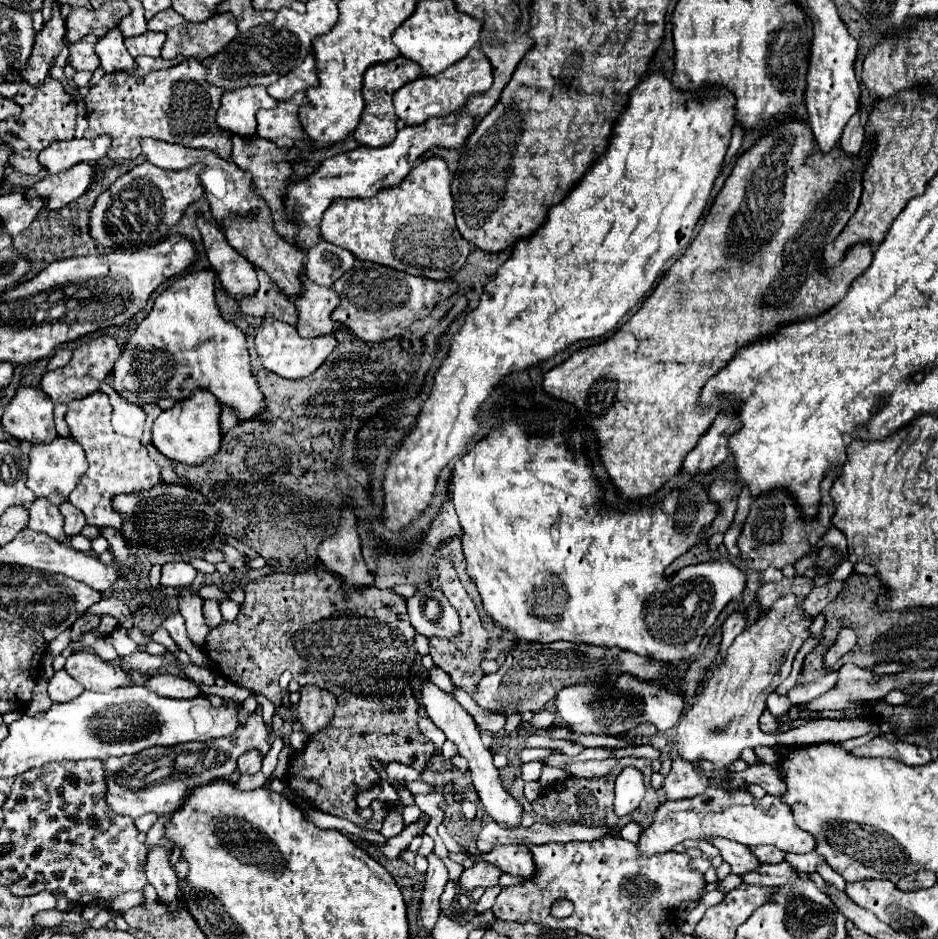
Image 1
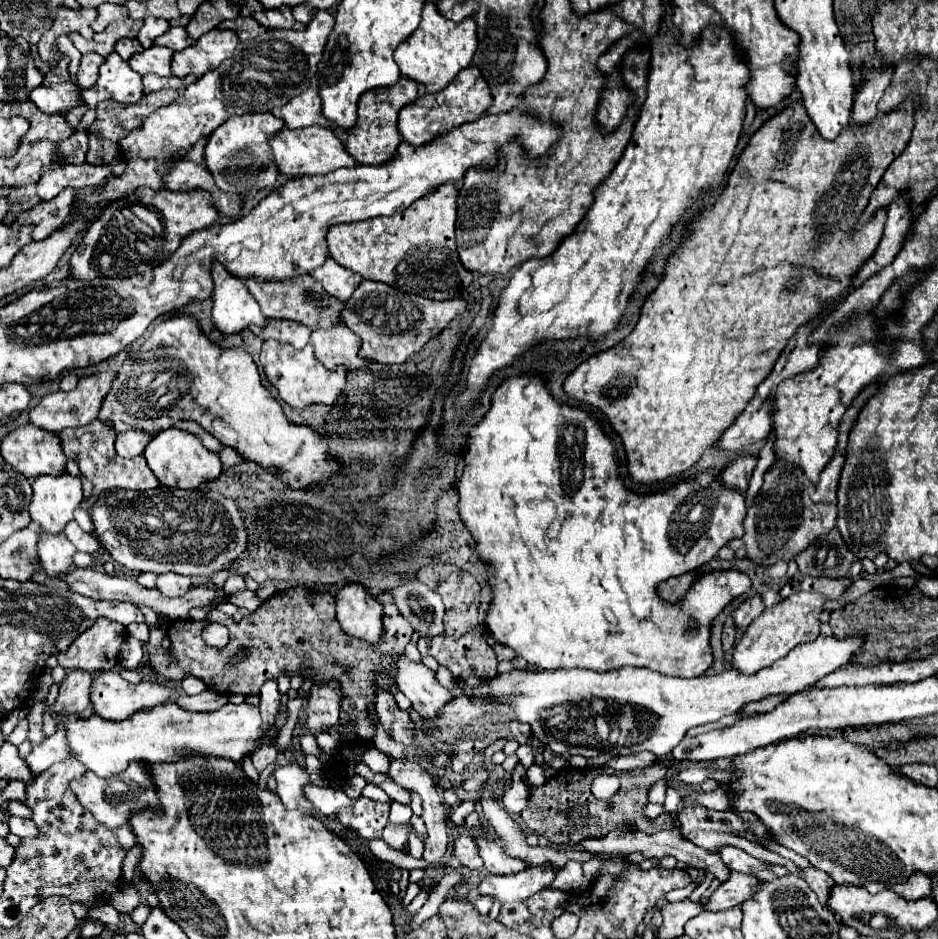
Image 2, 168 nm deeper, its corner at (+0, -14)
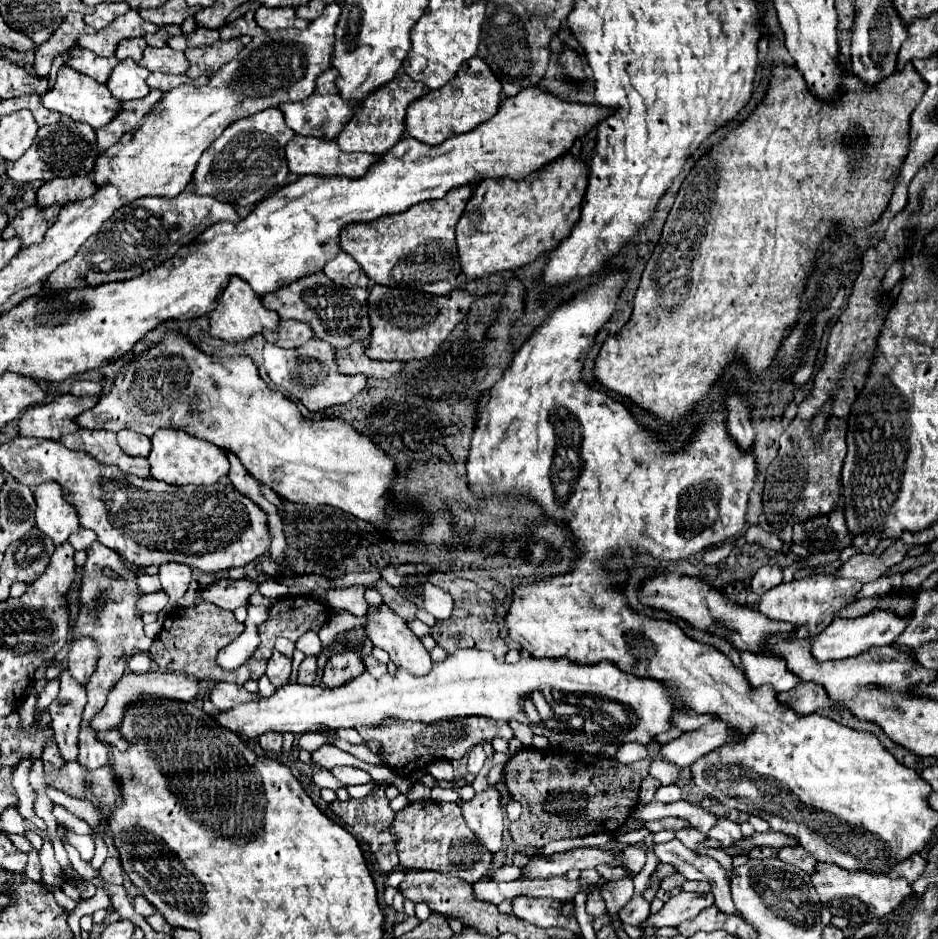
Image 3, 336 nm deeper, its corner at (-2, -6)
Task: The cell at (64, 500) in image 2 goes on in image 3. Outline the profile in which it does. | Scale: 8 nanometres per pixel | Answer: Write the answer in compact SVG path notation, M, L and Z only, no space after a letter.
M45 482L35 488L35 524L55 544L63 544L69 534L77 532L79 518L75 506L67 500L65 492L55 482Z

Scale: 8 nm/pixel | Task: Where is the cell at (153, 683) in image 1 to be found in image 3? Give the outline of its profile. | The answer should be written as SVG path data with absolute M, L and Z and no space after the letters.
M219 682L213 690L211 690L211 702L213 706L217 706L219 710L229 710L231 706L237 706L239 702L247 702L251 698L259 698L259 694L251 694L247 692L243 686L239 684L229 684L229 682Z

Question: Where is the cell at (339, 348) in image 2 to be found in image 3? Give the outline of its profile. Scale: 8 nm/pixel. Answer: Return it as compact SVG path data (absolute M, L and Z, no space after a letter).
M357 340L347 348L335 348L335 362L343 374L363 374L375 378L389 378L401 370L401 362L379 362L367 358L363 340Z

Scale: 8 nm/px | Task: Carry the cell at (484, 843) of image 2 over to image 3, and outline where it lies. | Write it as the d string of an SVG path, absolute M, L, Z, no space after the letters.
M489 788L481 794L475 794L471 802L463 804L463 816L467 826L477 834L479 842L495 854L501 848L503 838L503 810L499 806L501 794L495 788Z

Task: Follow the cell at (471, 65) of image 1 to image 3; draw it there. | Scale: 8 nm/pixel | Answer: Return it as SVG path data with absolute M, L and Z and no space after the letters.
M477 56L467 60L455 80L439 90L427 92L423 98L411 102L406 113L406 130L411 138L417 138L423 144L441 144L443 140L463 134L481 122L495 116L501 104L501 86L491 68Z

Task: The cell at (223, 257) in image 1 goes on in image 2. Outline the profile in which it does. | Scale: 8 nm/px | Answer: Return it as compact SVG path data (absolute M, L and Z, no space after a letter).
M219 262L213 264L213 326L223 334L239 334L251 324L267 326L257 302L249 294L243 280L229 274Z

